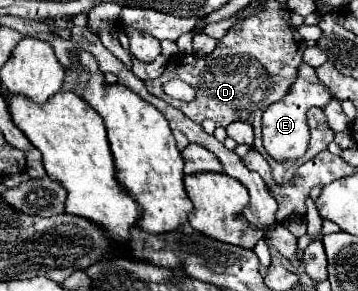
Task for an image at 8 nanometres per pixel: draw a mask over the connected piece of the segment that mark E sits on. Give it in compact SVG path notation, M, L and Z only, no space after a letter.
M307 63L299 65L297 79L293 81L293 87L289 89L289 95L285 95L281 101L269 105L267 111L263 113L263 145L265 145L267 153L277 161L299 159L305 153L310 140L306 117L307 109L325 107L331 99L333 99L331 93L319 83L319 79L315 75L315 69L309 67Z

